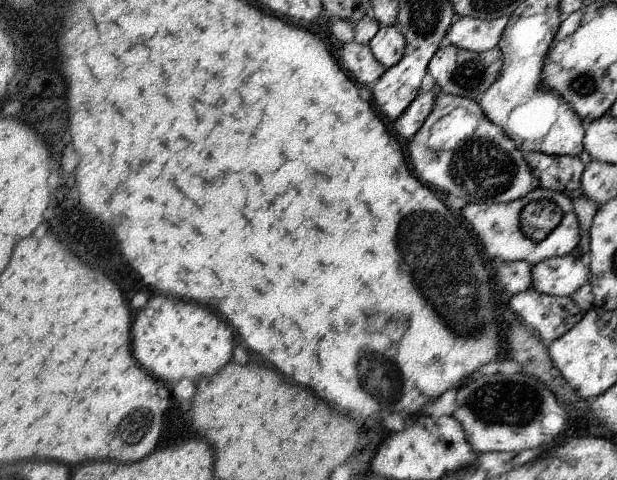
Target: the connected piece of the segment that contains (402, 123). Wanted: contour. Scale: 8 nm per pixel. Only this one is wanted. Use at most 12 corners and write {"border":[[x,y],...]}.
{"border":[[436,87],[421,91],[392,123],[403,141],[420,131],[433,111]]}

